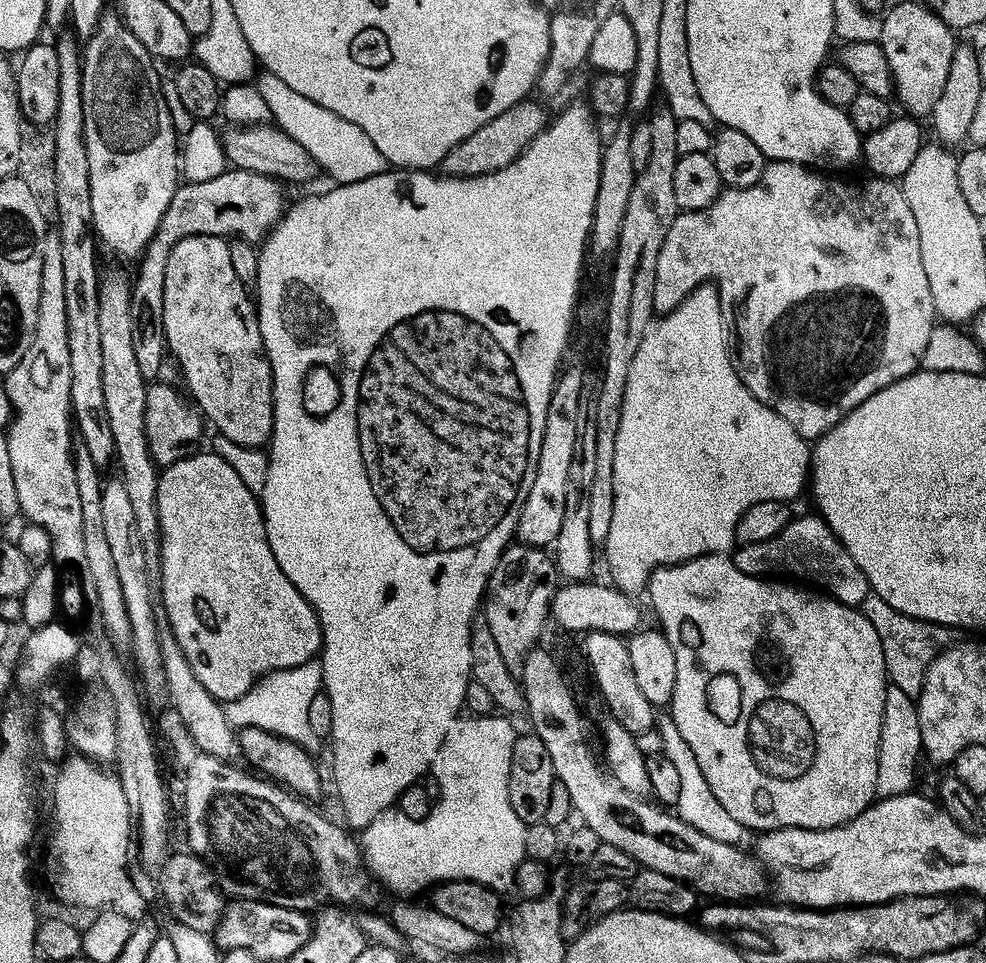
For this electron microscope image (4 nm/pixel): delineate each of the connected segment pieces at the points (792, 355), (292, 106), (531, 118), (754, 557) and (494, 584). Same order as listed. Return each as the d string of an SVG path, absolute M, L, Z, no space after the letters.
M777 160L765 167L760 181L754 186L721 191L710 207L697 212L681 211L670 226L670 234L666 234L666 242L662 242L662 250L658 254L658 270L654 274L654 309L660 314L674 310L677 304L683 302L701 284L715 283L720 293L721 305L730 313L731 323L732 320L736 323L734 360L738 365L739 379L753 390L759 389L761 384L764 389L759 389L760 399L780 415L780 419L794 426L801 438L823 436L875 392L917 371L922 364L926 342L930 342L938 312L938 306L930 294L930 282L926 282L926 270L922 270L918 222L914 222L914 210L910 210L901 185L880 178L872 182L876 184L855 188L854 185L843 184L840 180L827 180L812 171L816 170L802 164L792 164L788 160Z
M264 78L258 84L262 98L269 107L271 123L279 128L285 136L289 136L310 158L314 158L325 177L333 176L337 185L353 184L374 178L379 172L385 171L386 161L372 143L364 137L358 128L345 124L331 112L316 107L306 98L294 94L286 85L272 78Z
M533 99L521 100L448 151L440 165L441 171L450 176L478 177L488 176L498 169L506 168L529 147L536 136L544 131L549 123L547 120L547 112Z
M818 514L800 516L788 521L787 526L774 538L766 542L741 544L735 549L734 559L742 574L763 577L764 572L793 572L796 576L813 576L828 584L833 597L841 604L860 605L870 595L866 574L854 562L840 539L828 528L828 524Z
M509 543L488 577L490 591L482 604L482 620L488 624L501 653L509 662L520 662L527 656L535 645L532 643L540 636L544 619L549 619L552 596L558 587L558 573L553 557L546 553L543 547Z

